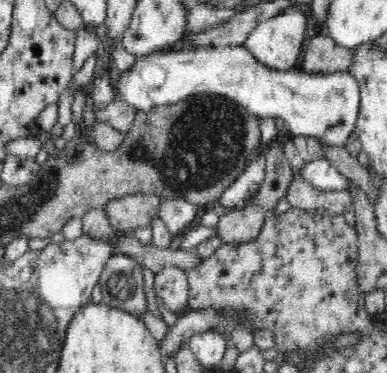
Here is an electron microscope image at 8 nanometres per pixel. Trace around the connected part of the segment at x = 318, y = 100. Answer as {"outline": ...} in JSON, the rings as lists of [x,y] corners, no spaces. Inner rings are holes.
{"outline":[[[243,45],[237,46],[208,46],[206,50],[198,48],[180,47],[172,49],[172,54],[165,52],[154,53],[150,56],[136,57],[130,70],[120,74],[116,82],[112,81],[112,87],[116,90],[116,99],[125,102],[135,112],[148,112],[154,106],[171,105],[188,96],[200,94],[223,95],[235,100],[248,112],[259,118],[282,118],[286,122],[287,135],[309,137],[315,143],[323,145],[329,151],[332,147],[338,147],[343,151],[348,138],[354,132],[356,120],[358,120],[359,84],[348,70],[334,72],[334,74],[308,73],[302,70],[275,71],[258,62],[252,53]]]}

